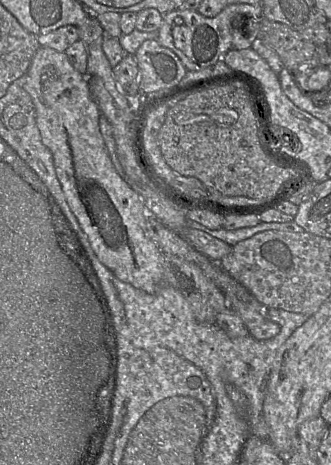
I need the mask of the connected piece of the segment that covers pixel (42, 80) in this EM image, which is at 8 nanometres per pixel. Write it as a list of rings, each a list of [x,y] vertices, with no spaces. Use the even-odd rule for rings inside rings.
[[[39,46],[26,72],[25,90],[30,95],[42,143],[54,159],[57,178],[71,211],[87,235],[98,260],[122,282],[147,293],[164,283],[164,253],[147,235],[147,210],[141,197],[117,173],[99,128],[101,112],[93,99],[85,75],[69,62],[65,52]]]

